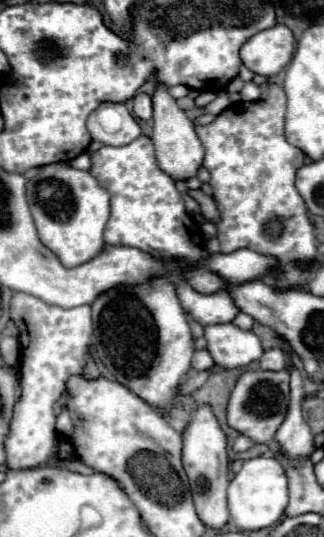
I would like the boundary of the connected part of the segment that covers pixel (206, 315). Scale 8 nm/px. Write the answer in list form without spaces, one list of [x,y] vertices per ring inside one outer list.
[[[170,273],[174,285],[178,285],[178,297],[182,301],[182,307],[186,313],[192,315],[200,325],[210,325],[210,323],[230,323],[238,309],[234,309],[234,301],[226,297],[226,293],[212,293],[210,297],[202,297],[200,293],[194,293],[184,281],[178,281],[174,273]]]

